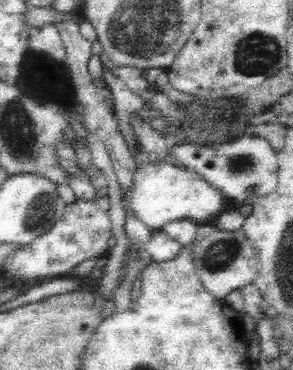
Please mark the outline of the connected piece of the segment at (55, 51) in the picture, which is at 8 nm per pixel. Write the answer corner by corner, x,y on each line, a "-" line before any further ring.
45,23
29,28
29,49
48,54
56,61
63,61
65,48
57,23

